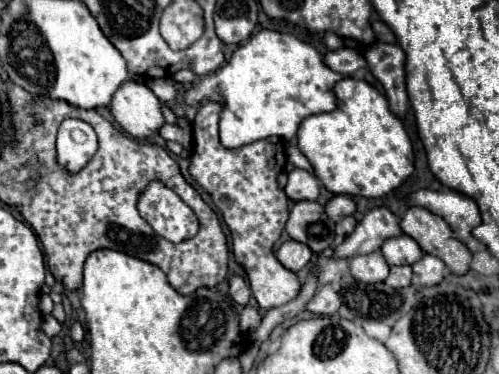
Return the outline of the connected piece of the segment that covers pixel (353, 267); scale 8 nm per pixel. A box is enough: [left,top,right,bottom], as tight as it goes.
[350,251,388,283]

